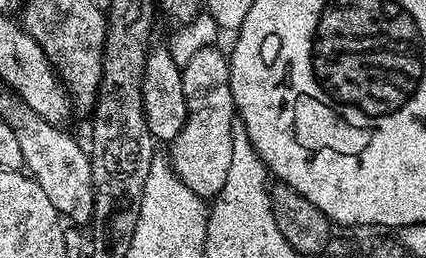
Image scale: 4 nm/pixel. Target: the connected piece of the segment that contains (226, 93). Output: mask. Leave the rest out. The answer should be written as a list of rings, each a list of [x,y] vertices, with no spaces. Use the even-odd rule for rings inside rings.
[[[217,45],[205,46],[188,60],[188,64],[182,67],[182,83],[184,84],[184,100],[186,101],[186,119],[184,128],[180,128],[180,136],[176,136],[174,141],[169,143],[170,162],[169,169],[174,175],[196,196],[204,200],[213,200],[224,188],[224,180],[228,180],[228,168],[232,165],[232,124],[236,120],[236,109],[234,107],[234,97],[230,87],[230,63],[225,53],[218,51]]]

